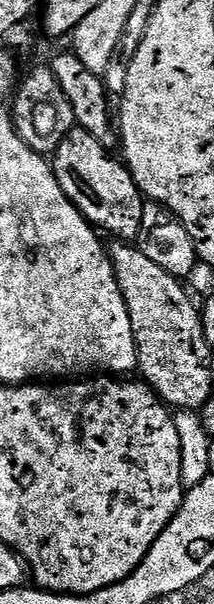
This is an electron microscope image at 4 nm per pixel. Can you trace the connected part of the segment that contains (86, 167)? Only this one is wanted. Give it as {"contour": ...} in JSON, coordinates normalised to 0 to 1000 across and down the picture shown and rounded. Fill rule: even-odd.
{"contour":[[[355,214],[248,252],[257,291],[285,313],[350,334],[350,344],[411,369],[486,384],[523,382],[556,394],[542,397],[631,399],[650,392],[678,325],[593,281],[589,268],[537,265],[519,257],[533,255],[481,243],[453,227]],[[439,323],[463,329],[425,329]]]}

